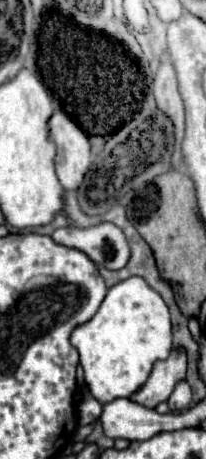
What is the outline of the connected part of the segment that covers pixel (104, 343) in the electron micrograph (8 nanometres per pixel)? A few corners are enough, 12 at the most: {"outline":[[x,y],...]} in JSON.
{"outline":[[143,279],[75,327],[85,385],[129,397],[173,349],[169,309]]}

